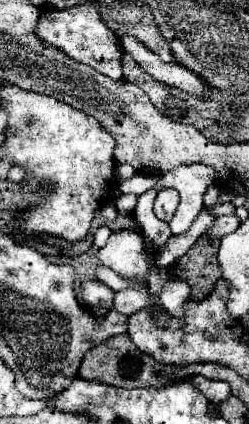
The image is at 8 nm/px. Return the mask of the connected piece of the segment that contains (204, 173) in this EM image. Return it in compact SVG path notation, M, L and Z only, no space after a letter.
M188 164L162 176L152 176L152 180L172 180L172 186L180 192L180 206L172 218L172 234L178 236L184 234L200 214L206 188L216 186L216 170L206 164Z

